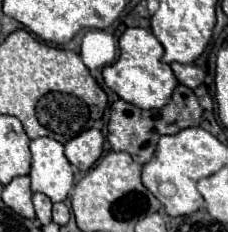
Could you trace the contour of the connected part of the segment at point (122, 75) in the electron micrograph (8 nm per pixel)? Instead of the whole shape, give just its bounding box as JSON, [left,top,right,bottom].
[103,28,177,110]

